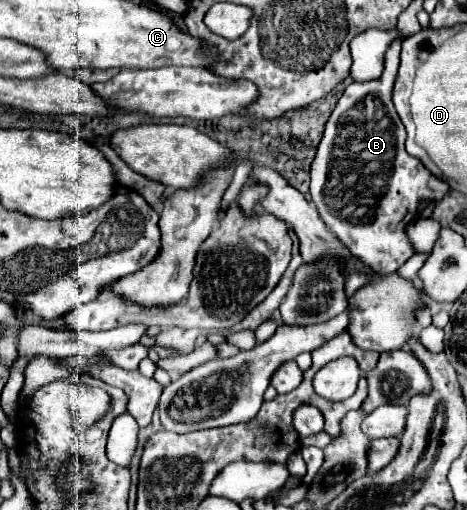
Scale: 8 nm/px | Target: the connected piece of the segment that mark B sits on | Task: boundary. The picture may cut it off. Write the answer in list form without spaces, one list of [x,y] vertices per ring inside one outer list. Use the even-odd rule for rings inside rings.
[[[406,36],[398,38],[392,44],[392,48],[388,48],[384,72],[378,80],[352,82],[344,90],[332,116],[326,122],[324,136],[318,144],[316,156],[310,166],[310,178],[312,178],[310,194],[312,194],[312,202],[318,208],[320,218],[340,240],[344,240],[344,244],[352,250],[352,254],[362,258],[364,264],[368,264],[372,270],[376,270],[382,276],[396,272],[414,254],[406,236],[406,224],[418,216],[418,204],[440,202],[450,190],[446,180],[430,174],[418,158],[410,156],[404,150],[406,130],[392,104],[392,88],[400,64],[400,50],[404,38]]]

